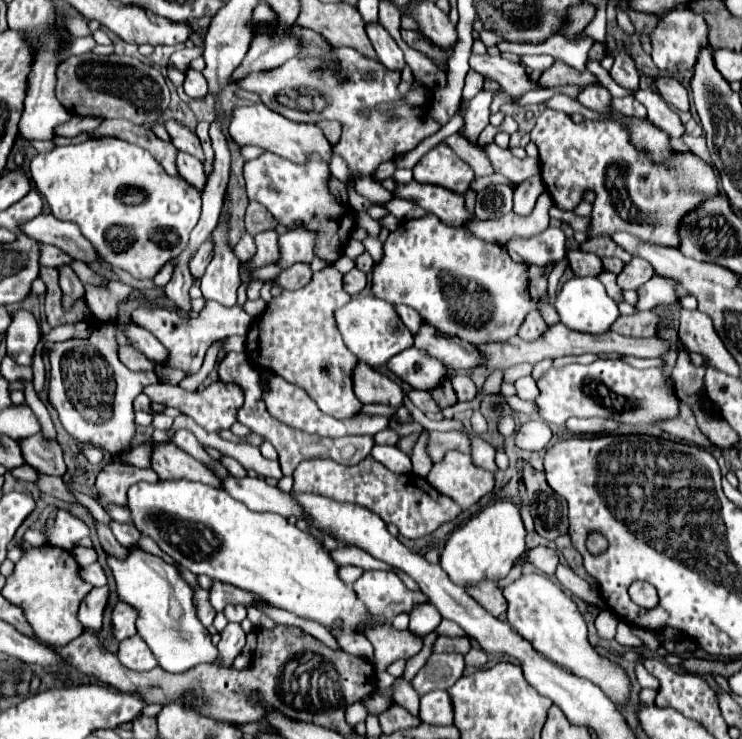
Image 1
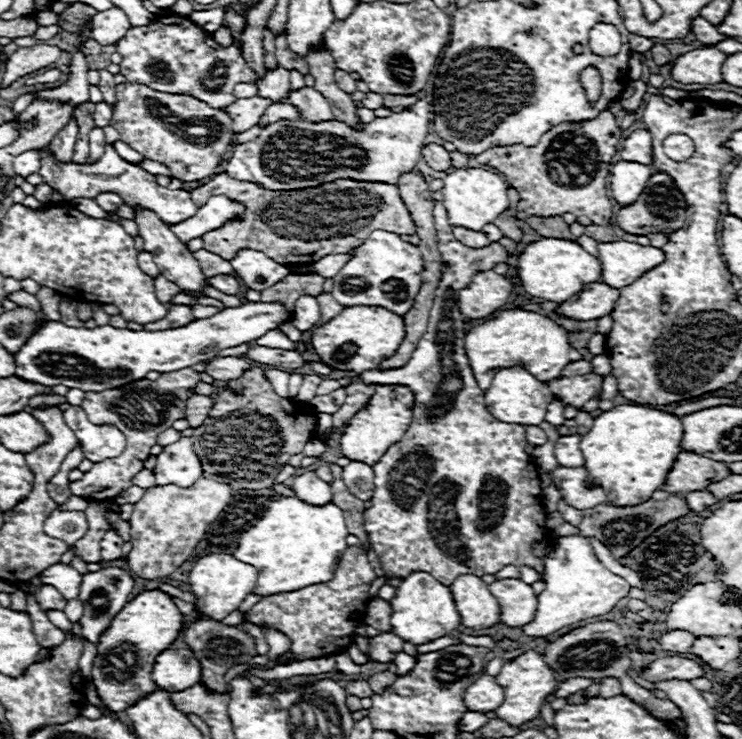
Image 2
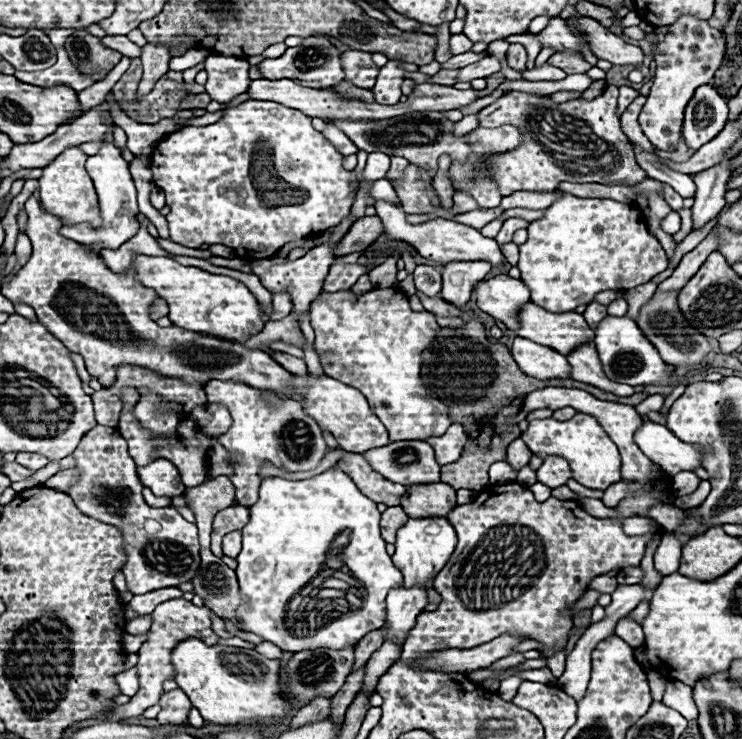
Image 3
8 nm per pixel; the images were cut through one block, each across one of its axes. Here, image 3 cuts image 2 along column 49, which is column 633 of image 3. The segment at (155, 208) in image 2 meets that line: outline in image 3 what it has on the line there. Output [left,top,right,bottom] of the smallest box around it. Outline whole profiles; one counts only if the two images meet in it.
[478,86,646,196]

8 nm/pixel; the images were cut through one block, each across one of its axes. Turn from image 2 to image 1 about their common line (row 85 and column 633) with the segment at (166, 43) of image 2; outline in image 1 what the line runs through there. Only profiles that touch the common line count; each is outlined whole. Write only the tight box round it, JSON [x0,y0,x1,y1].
[532,110,718,248]

